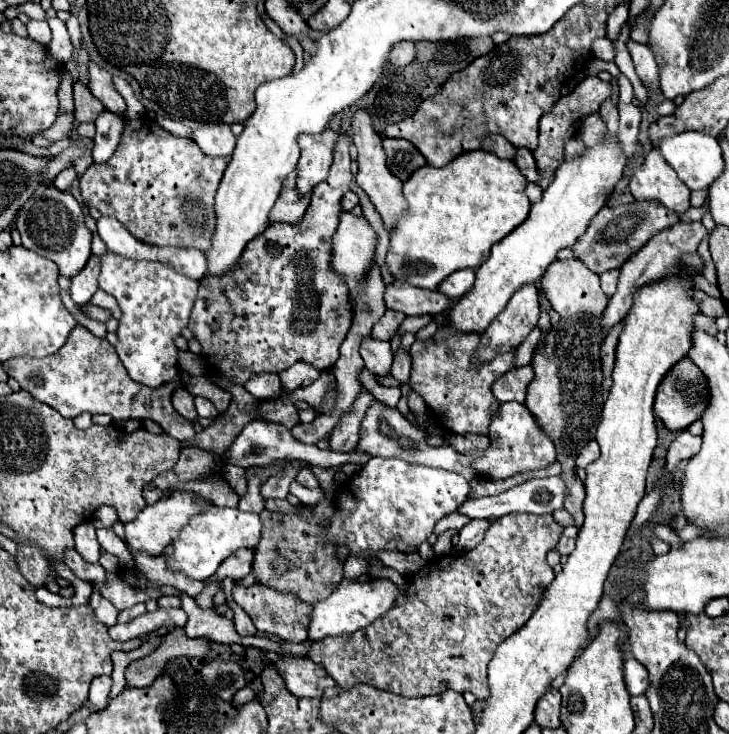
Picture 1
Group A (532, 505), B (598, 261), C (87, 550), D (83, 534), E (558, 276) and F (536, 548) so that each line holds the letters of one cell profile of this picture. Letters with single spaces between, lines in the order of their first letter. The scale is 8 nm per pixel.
A
B
C D
E
F

